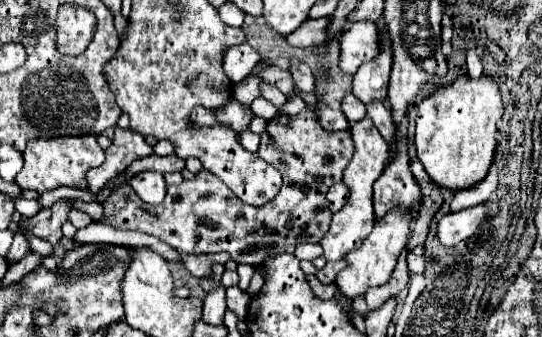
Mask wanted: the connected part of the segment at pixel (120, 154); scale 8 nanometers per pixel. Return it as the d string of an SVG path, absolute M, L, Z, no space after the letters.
M114 127L114 139L112 145L106 149L106 161L90 171L90 189L92 193L100 191L108 179L112 179L118 171L124 171L134 159L152 155L154 149L146 143L146 139L132 131L132 129L120 129Z

